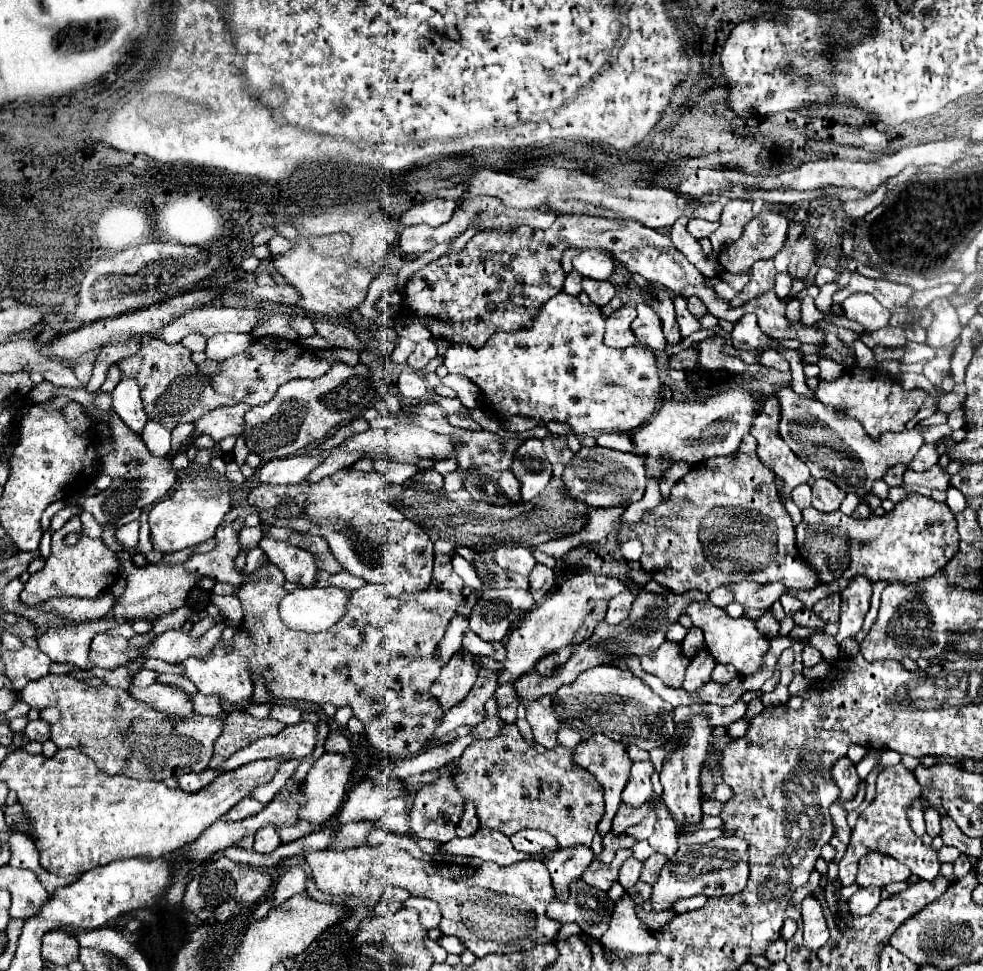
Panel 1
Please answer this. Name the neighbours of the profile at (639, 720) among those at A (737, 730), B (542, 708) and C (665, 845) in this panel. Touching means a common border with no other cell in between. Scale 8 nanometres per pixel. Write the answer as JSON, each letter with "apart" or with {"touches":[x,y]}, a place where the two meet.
{"A":"apart","B":{"touches":[557,713]},"C":"apart"}

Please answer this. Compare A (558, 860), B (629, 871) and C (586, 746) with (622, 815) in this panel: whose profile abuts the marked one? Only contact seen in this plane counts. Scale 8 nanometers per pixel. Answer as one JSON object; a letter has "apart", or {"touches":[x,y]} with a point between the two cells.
{"A":"apart","B":"apart","C":{"touches":[614,816]}}

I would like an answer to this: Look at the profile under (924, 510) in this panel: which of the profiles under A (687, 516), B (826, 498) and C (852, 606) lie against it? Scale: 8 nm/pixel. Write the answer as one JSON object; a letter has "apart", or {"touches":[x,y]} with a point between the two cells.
{"A":{"touches":[795,536]},"B":{"touches":[823,511]},"C":{"touches":[863,576]}}

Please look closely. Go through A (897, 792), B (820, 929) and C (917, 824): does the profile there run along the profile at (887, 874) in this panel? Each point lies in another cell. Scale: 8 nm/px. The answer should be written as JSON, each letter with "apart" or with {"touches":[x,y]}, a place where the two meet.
{"A":{"touches":[886,855]},"B":"apart","C":"apart"}

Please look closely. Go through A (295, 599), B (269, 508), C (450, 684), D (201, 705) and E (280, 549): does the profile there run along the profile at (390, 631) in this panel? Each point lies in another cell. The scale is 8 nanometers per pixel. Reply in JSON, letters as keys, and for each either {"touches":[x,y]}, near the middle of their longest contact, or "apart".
{"A":{"touches":[307,631]},"B":{"touches":[398,594]},"C":{"touches":[434,696]},"D":{"touches":[211,694]},"E":{"touches":[278,569]}}

